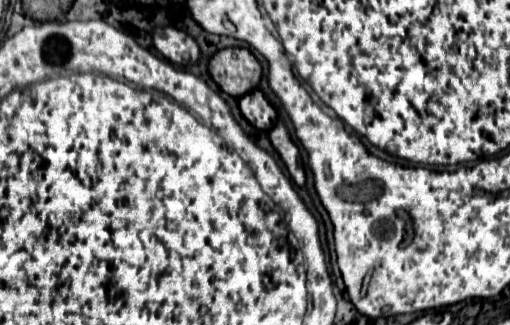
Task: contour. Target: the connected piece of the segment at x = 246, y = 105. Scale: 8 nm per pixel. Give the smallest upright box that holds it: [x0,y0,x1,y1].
[240,90,278,130]

